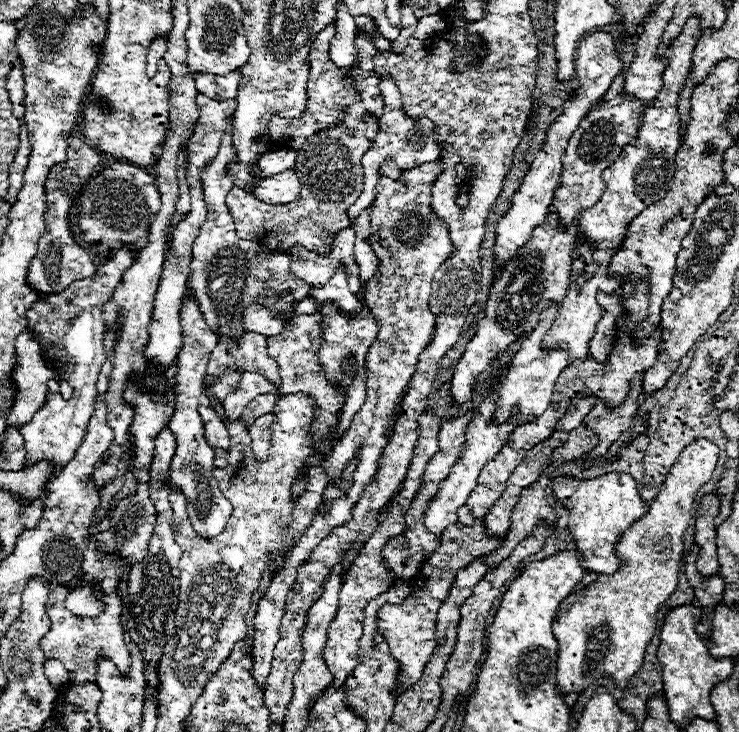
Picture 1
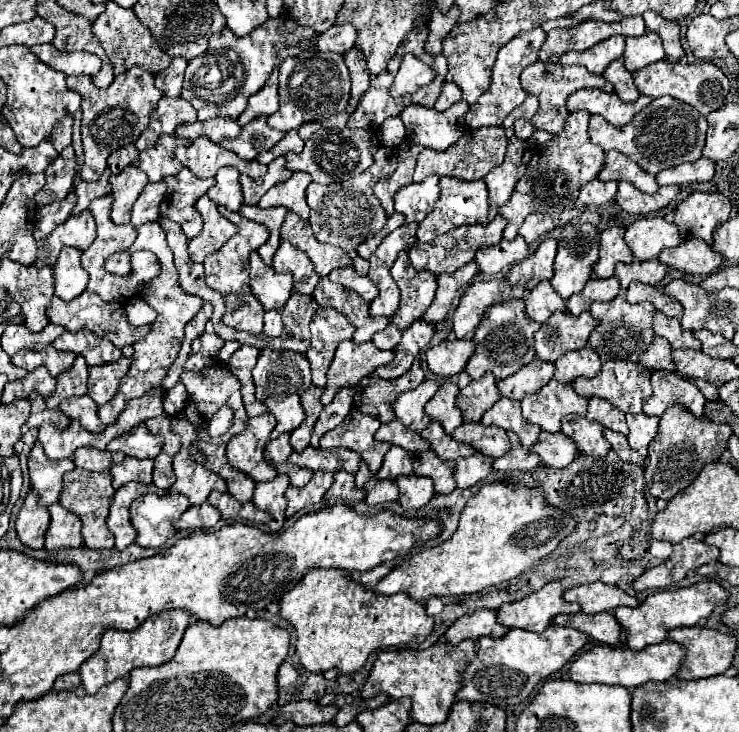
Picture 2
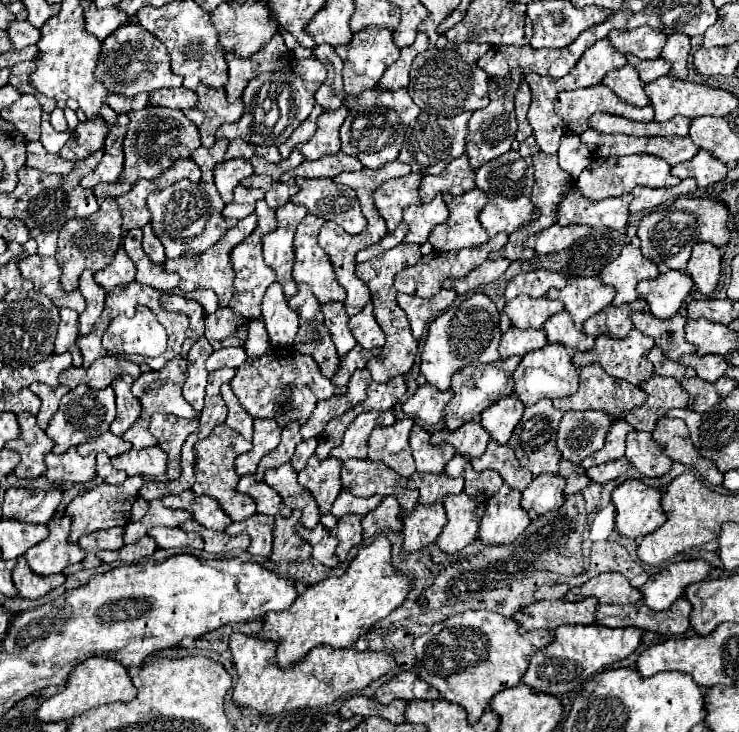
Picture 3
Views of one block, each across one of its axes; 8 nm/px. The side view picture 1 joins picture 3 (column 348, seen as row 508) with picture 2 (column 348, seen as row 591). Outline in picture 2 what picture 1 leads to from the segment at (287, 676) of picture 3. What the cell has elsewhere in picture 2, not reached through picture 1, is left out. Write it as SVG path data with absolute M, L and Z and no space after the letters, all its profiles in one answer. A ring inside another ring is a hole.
M310 570L280 598L280 616L296 630L296 654L300 658L300 666L316 674L324 674L326 670L354 674L364 668L366 658L372 652L382 648L398 648L408 642L424 642L434 626L434 618L424 616L424 604L412 602L404 592L394 596L376 596L358 582L350 580L346 574L340 574L340 570Z

